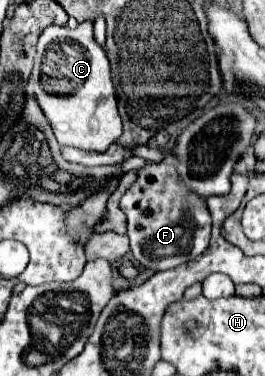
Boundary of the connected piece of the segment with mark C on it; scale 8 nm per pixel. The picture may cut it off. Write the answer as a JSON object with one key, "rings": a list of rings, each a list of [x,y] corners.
{"rings":[[[90,20],[80,22],[74,30],[68,26],[56,26],[56,24],[48,26],[38,38],[34,60],[36,62],[34,62],[28,86],[32,88],[32,96],[36,96],[60,146],[76,146],[76,148],[84,148],[84,150],[102,152],[120,138],[122,120],[118,114],[110,60],[106,56],[106,50],[94,40],[94,22],[90,22]]]}

